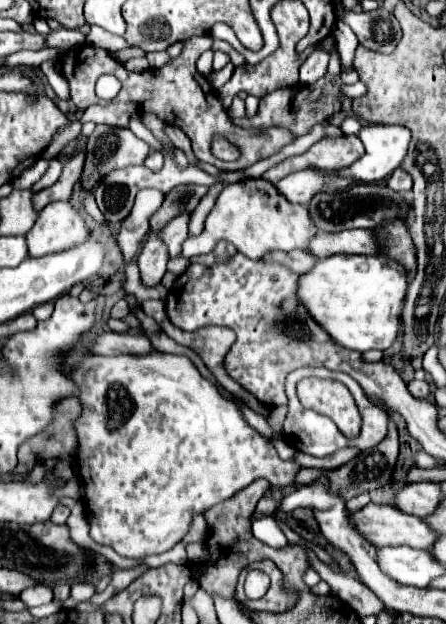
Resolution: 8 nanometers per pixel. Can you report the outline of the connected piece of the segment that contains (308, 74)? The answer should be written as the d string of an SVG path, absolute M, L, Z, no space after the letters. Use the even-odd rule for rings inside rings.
M320 49L314 51L303 61L299 69L299 81L303 85L313 85L327 73L327 63L329 63L329 55L326 52Z

